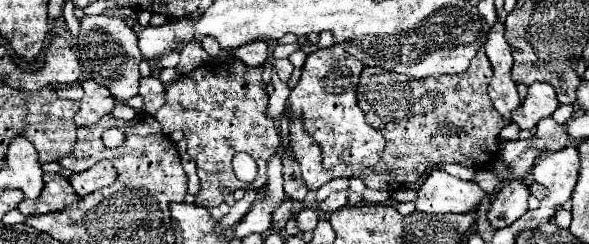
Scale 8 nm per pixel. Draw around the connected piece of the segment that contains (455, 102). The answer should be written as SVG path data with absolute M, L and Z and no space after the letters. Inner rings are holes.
M484 48L474 56L470 68L458 76L436 76L436 78L412 78L408 74L394 74L380 68L364 68L358 84L358 106L364 110L366 120L386 138L386 152L378 166L364 168L360 178L366 188L390 192L402 186L412 186L416 180L432 166L454 162L462 166L488 166L488 162L496 160L496 152L500 150L498 134L510 124L506 122L490 102L486 92L492 80L490 60L486 60Z

